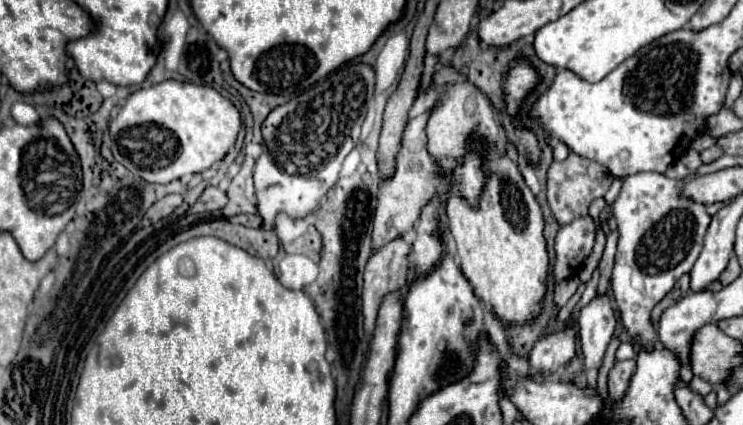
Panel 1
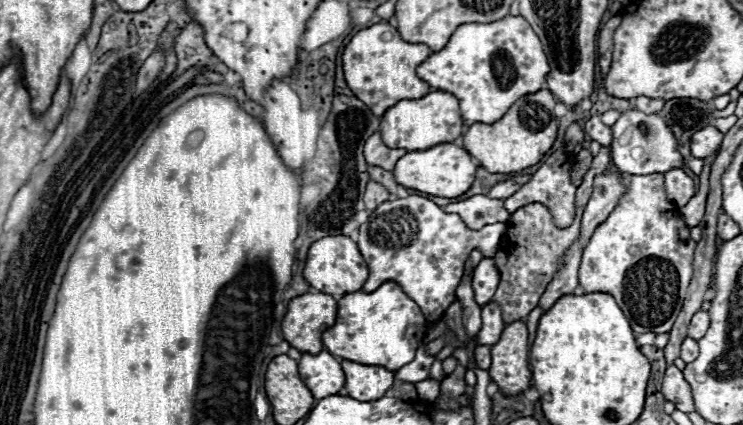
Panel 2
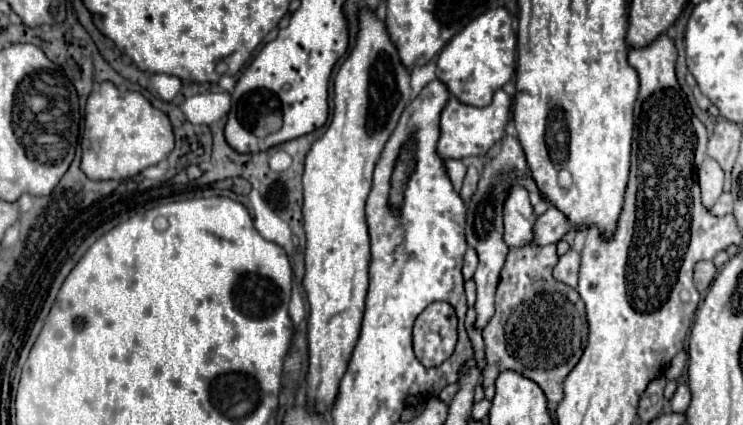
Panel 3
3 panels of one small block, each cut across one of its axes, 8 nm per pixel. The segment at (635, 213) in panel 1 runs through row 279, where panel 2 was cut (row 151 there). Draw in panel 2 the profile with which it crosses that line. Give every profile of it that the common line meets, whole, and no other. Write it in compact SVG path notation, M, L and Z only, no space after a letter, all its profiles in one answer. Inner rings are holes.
M640 110L622 112L622 116L612 126L614 138L610 144L612 162L620 172L628 174L654 174L674 168L684 168L684 158L678 152L678 140L666 120L660 114L644 114Z

